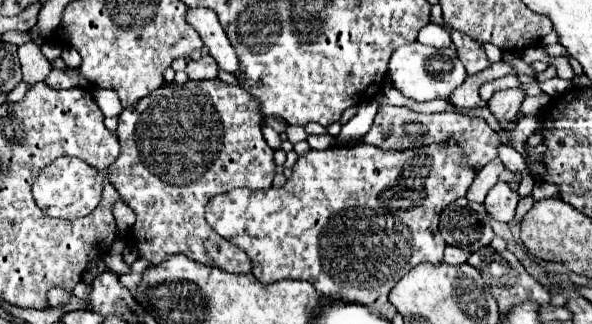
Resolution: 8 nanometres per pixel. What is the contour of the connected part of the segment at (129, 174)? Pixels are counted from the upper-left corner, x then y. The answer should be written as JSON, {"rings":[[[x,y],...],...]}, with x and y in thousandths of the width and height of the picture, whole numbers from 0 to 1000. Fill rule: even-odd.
{"rings":[[[361,241],[338,253],[318,247],[314,259],[277,259],[199,358],[203,472],[182,519],[182,556],[230,654],[230,685],[223,698],[226,765],[233,790],[257,821],[267,821],[294,784],[314,784],[324,802],[382,840],[426,840],[426,802],[402,759],[355,710],[345,679],[345,636],[358,605],[385,593],[389,580],[456,580],[466,525],[463,463],[449,444],[439,407],[446,370],[439,309],[429,309],[405,265],[372,253],[375,247]]]}

